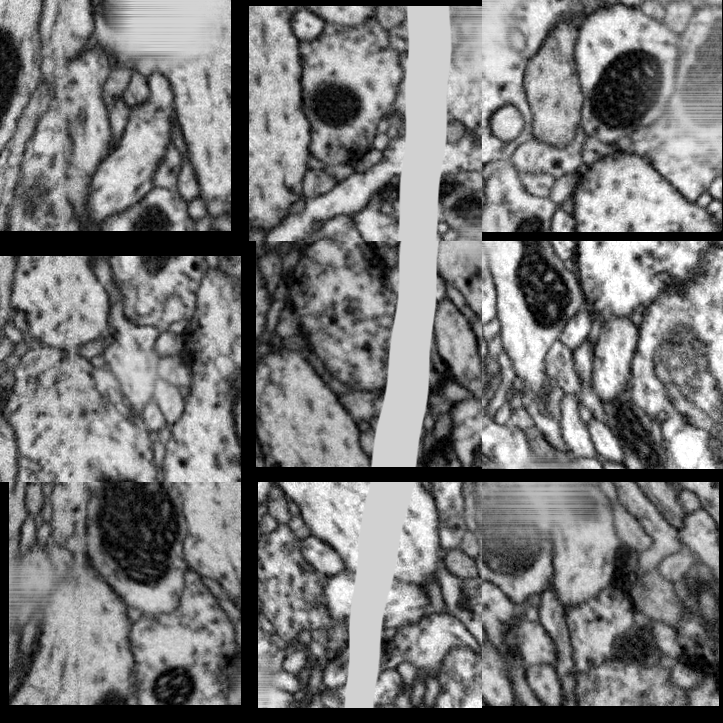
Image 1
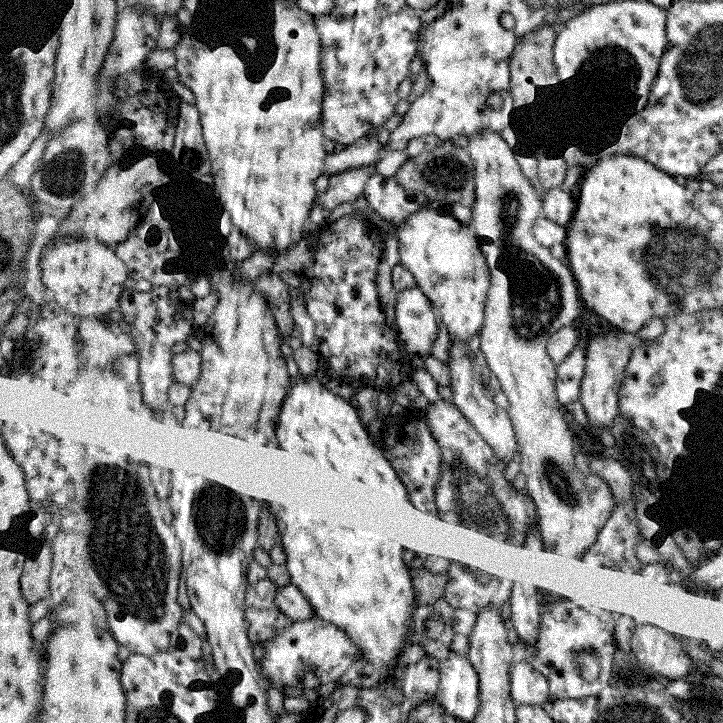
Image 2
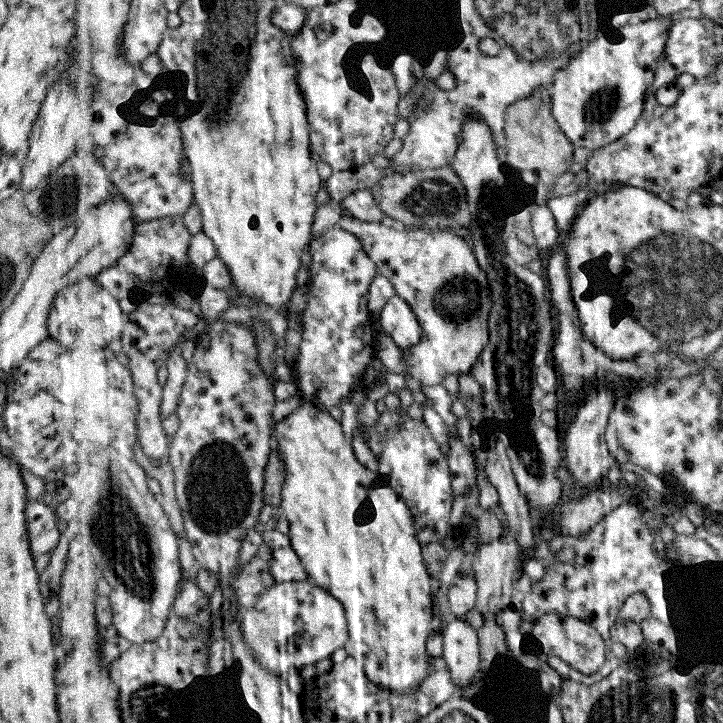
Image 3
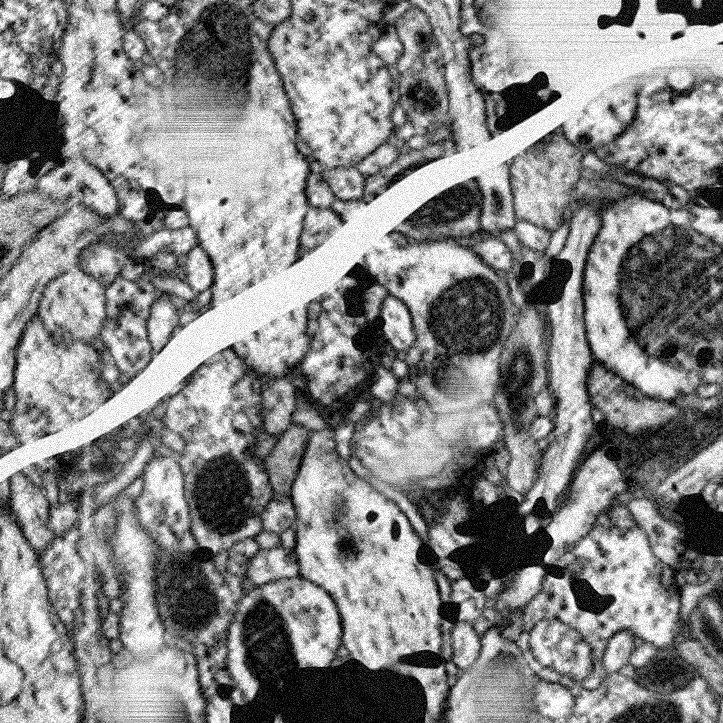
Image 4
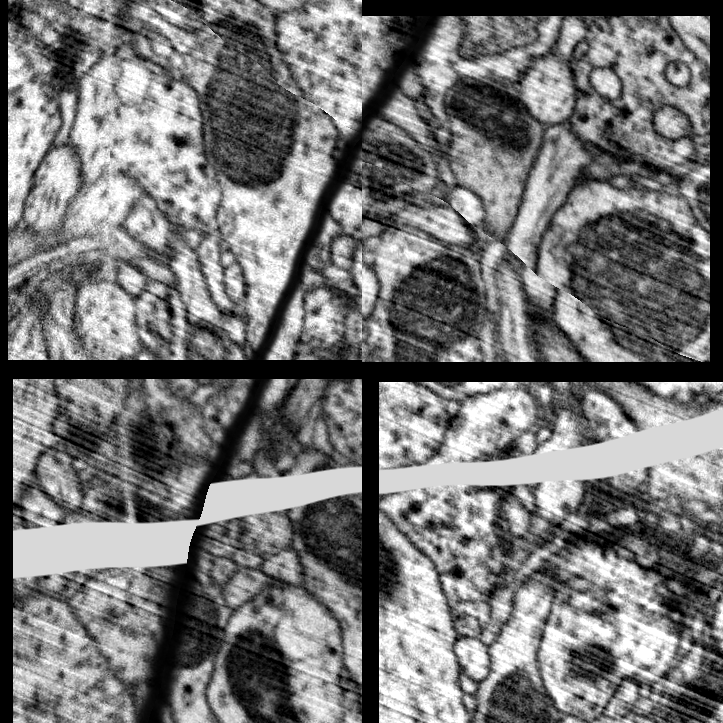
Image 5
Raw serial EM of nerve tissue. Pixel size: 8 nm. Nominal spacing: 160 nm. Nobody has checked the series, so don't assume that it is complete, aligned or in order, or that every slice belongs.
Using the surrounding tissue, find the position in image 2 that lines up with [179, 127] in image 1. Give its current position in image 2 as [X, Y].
[209, 124]

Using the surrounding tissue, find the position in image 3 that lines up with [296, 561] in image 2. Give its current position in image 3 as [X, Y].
[305, 532]

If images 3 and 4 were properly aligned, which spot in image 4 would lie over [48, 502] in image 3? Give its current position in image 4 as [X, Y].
[53, 510]

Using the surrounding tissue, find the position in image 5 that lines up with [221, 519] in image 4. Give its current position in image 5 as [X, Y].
[213, 541]

